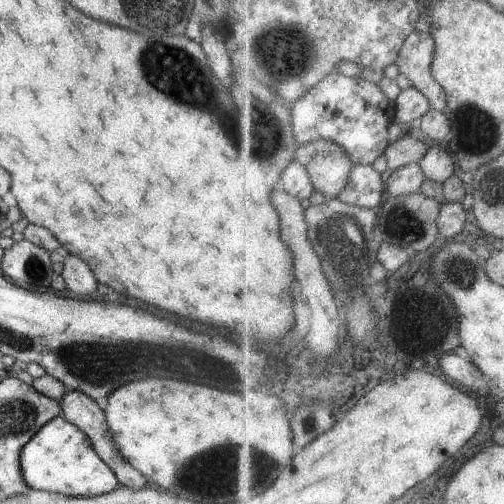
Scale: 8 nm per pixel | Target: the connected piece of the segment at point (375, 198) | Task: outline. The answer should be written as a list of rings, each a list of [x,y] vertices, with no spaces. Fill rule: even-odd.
[[[357,165],[347,187],[339,194],[345,203],[380,210],[386,182],[373,165]]]

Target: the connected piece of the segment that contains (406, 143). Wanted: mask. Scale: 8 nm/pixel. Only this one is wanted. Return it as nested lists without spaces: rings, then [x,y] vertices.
[[[405,132],[388,147],[385,156],[388,158],[388,165],[395,171],[412,163],[421,163],[429,150],[426,142]]]

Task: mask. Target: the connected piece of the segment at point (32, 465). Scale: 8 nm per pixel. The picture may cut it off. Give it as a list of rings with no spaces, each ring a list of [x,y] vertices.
[[[64,417],[49,420],[21,450],[22,478],[32,489],[67,497],[95,497],[112,492],[120,484],[112,469],[98,456],[91,440]]]

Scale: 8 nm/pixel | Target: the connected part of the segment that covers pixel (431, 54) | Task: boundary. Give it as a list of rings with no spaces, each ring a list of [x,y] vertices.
[[[413,32],[402,49],[397,62],[400,72],[407,75],[433,104],[433,108],[445,111],[449,107],[449,93],[434,76],[433,64],[438,48],[432,32]]]

